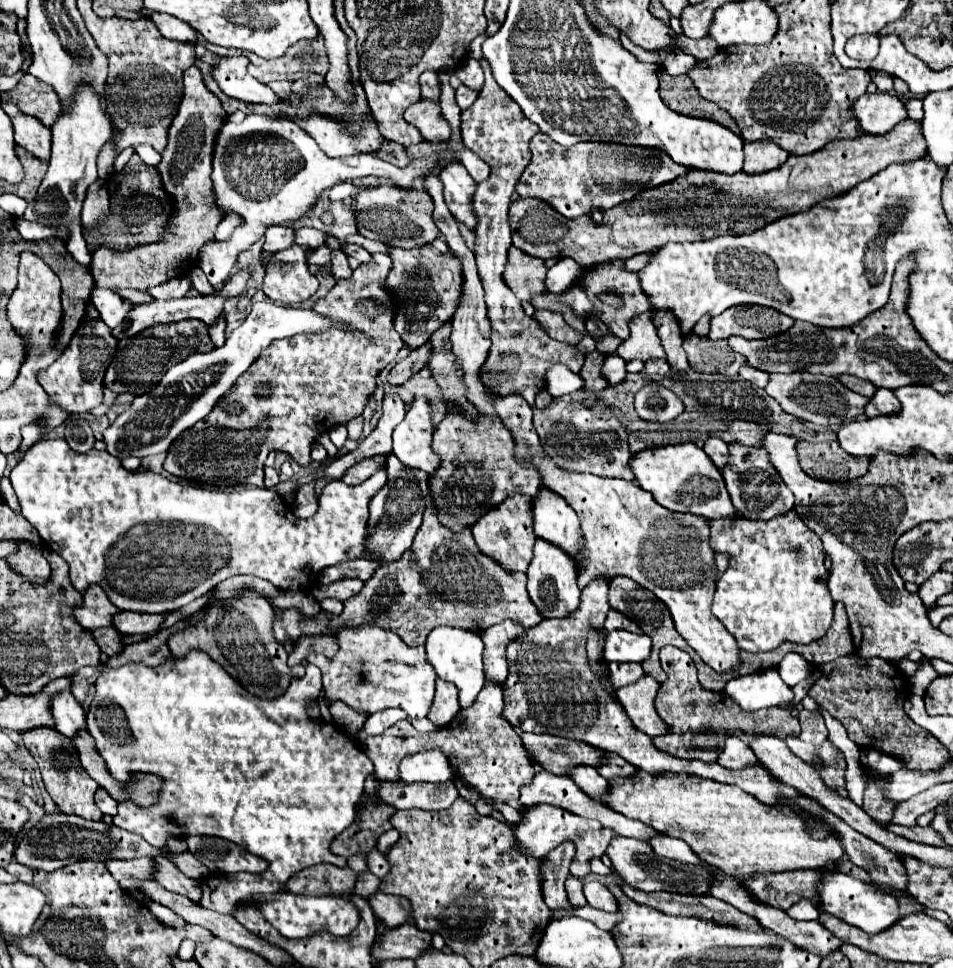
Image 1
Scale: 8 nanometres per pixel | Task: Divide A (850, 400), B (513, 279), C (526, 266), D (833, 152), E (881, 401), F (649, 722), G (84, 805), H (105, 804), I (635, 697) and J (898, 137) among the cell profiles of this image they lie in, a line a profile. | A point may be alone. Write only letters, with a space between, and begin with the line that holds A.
A
B C
D J
E
F I
G
H

